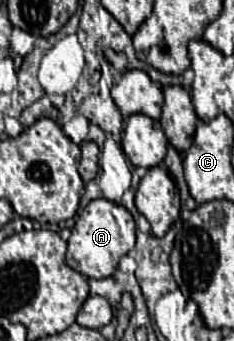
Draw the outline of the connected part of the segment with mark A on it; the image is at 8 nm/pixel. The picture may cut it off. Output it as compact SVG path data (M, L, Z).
M97 198L91 200L77 216L67 244L69 246L65 254L65 263L73 270L81 272L87 278L109 278L117 270L121 256L125 256L135 246L136 224L133 216L121 204Z

